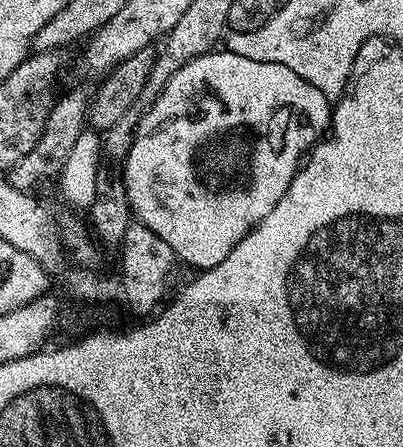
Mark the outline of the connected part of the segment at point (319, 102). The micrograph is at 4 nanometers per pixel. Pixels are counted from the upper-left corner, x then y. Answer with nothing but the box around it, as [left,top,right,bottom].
[123,48,330,271]

